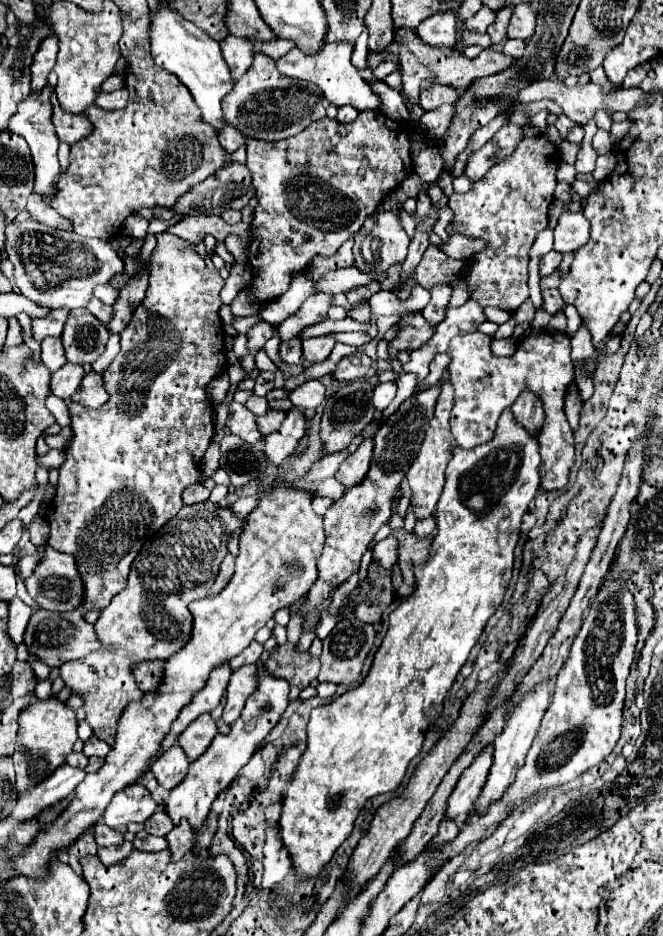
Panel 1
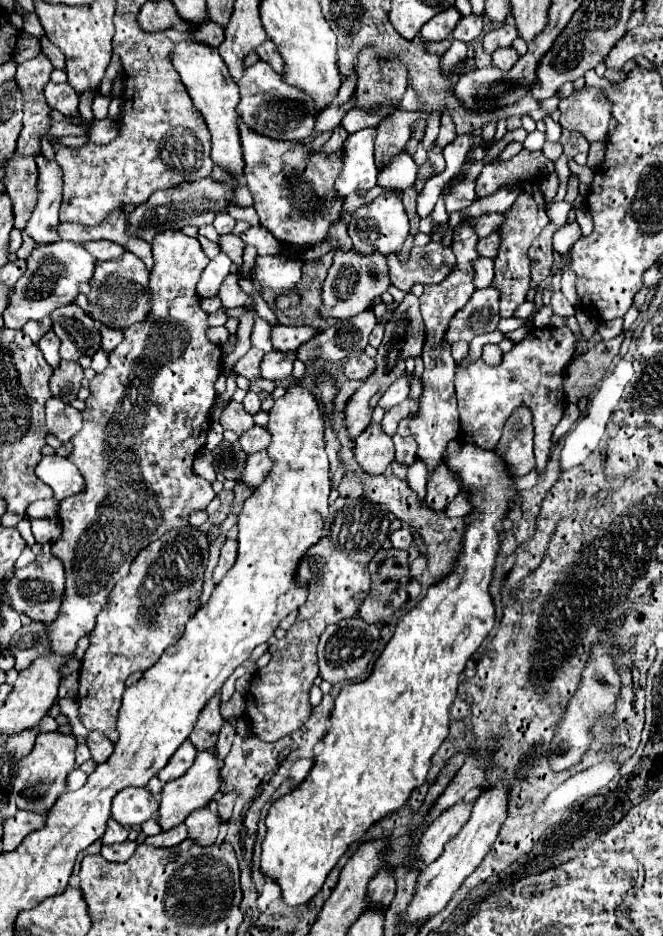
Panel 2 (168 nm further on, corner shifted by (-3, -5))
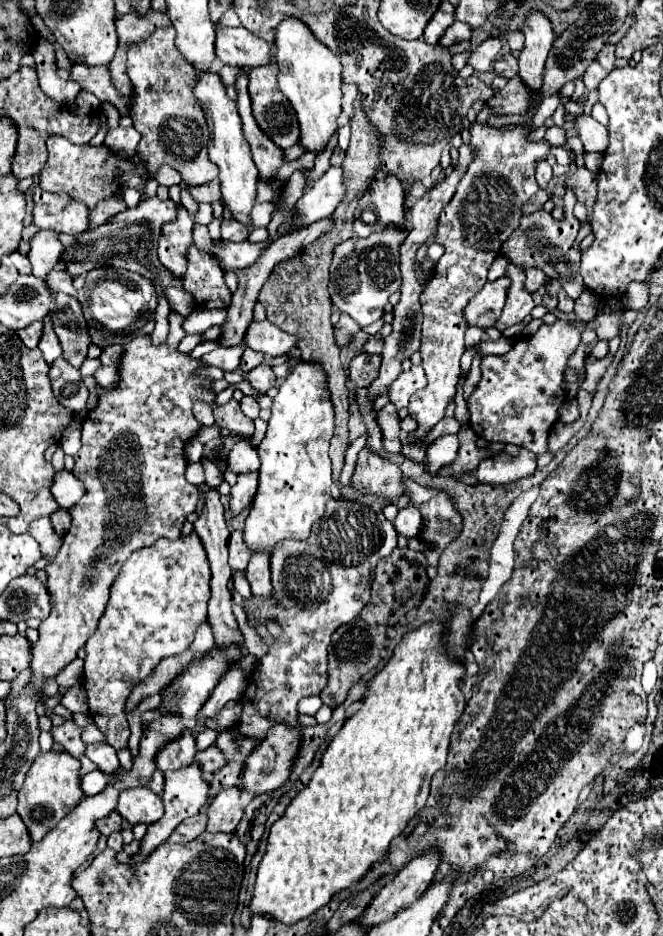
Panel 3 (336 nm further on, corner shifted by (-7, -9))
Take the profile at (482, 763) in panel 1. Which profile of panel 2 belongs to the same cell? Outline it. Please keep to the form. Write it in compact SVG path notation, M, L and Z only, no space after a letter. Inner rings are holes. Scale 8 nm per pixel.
M460 800L458 804L444 810L424 830L424 836L422 836L420 848L418 848L420 866L428 866L432 860L436 860L440 856L440 852L444 850L444 844L448 840L452 840L452 836L456 836L456 832L460 832L464 820L468 820L468 816L472 812L472 804L474 804L474 800Z

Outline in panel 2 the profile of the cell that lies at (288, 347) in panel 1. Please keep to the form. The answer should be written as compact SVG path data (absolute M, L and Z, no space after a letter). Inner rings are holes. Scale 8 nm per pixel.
M272 350L270 354L264 356L264 360L260 364L262 378L268 378L268 380L288 378L290 372L292 372L294 360L296 360L296 352L276 352L276 350Z

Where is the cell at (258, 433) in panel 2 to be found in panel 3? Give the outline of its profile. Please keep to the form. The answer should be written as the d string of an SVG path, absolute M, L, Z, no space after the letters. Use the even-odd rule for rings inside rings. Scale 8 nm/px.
M240 440L228 454L228 464L226 470L234 472L234 474L242 474L242 472L256 472L260 468L260 460L258 460L258 450L250 446L250 440Z

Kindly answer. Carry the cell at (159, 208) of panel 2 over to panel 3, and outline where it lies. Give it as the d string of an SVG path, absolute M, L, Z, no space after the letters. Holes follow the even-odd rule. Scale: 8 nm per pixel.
M158 198L140 200L140 204L136 208L126 208L124 212L118 212L116 216L112 216L106 224L96 226L84 234L78 234L76 242L70 248L64 248L64 252L60 254L60 262L66 264L66 272L74 278L82 276L94 268L110 268L110 266L138 272L140 276L146 276L148 280L152 280L154 286L164 288L164 296L170 304L170 310L178 312L180 316L188 316L194 308L194 300L184 290L182 282L176 280L160 264L160 260L156 256L156 242L160 236L160 226L164 222L174 220L174 218L176 218L176 204L174 202L170 202L170 200L162 202ZM82 264L92 264L92 266L82 266Z

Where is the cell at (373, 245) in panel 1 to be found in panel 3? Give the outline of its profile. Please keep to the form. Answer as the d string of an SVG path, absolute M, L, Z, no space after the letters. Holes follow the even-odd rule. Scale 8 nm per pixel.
M384 174L384 176L378 176L376 180L372 180L366 194L358 200L358 208L354 210L354 234L356 236L368 236L370 232L380 232L390 224L404 226L404 220L406 218L404 218L404 188L402 188L402 182L396 180L396 176L392 176L392 174ZM366 210L374 212L374 222L370 222L370 224L362 220L362 214Z

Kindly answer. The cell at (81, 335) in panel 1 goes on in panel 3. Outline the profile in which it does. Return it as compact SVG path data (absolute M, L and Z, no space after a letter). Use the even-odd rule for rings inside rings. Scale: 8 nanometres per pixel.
M60 292L50 318L54 324L54 332L60 338L64 358L74 368L80 368L88 354L90 336L88 336L88 324L82 316L78 300L74 296Z

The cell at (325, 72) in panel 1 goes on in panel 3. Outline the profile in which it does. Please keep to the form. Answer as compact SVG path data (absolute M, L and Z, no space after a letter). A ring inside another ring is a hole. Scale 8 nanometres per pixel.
M218 22L216 26L216 56L222 64L230 64L230 66L262 66L268 64L270 60L270 44L266 44L264 40L252 36L252 32L248 32L246 28L238 26L238 28L226 28L220 26Z

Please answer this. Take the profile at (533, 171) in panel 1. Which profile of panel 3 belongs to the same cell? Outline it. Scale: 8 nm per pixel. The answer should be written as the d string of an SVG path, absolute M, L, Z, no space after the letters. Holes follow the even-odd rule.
M510 264L506 274L512 278L512 286L508 290L508 300L506 300L506 306L504 306L502 314L500 314L500 320L496 320L498 330L504 330L504 328L514 326L514 324L520 324L530 314L530 310L534 308L532 294L528 294L524 290L524 278L526 278L524 270L520 270L518 266Z

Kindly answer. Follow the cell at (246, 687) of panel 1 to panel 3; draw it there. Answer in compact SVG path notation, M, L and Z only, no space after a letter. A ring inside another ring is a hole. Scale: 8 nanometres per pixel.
M210 746L210 748L206 748L206 750L196 754L196 764L200 764L200 768L204 772L212 774L212 772L216 772L218 768L222 768L226 764L226 758L224 758L224 754L218 748Z

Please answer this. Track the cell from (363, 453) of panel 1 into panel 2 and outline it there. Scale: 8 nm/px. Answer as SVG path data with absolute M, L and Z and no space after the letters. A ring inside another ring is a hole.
M370 424L370 428L356 438L354 458L368 476L384 474L394 460L392 438L382 432L380 424Z

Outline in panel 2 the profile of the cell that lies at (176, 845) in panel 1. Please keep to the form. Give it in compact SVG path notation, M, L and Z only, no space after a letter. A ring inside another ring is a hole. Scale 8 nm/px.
M202 808L202 810L192 812L188 816L188 820L184 820L184 824L188 828L188 838L194 840L194 844L208 846L208 844L214 844L214 840L218 836L218 828L222 822L208 808Z

